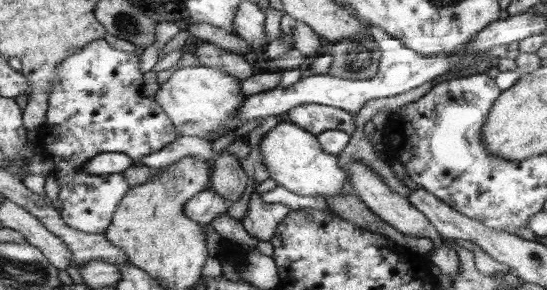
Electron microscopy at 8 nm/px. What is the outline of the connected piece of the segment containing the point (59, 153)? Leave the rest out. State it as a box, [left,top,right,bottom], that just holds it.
[36,37,179,234]

